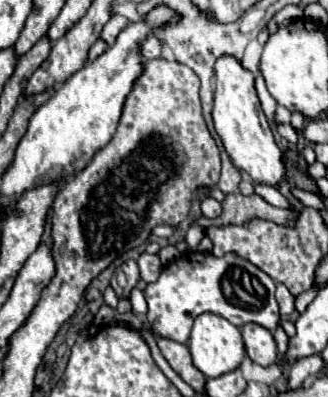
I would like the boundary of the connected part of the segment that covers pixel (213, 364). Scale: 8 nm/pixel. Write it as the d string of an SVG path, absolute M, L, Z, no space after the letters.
M203 313L195 319L189 339L189 351L193 357L193 365L205 377L219 377L229 371L235 371L245 359L245 345L243 345L241 331L235 325L231 325L227 319L213 313Z

